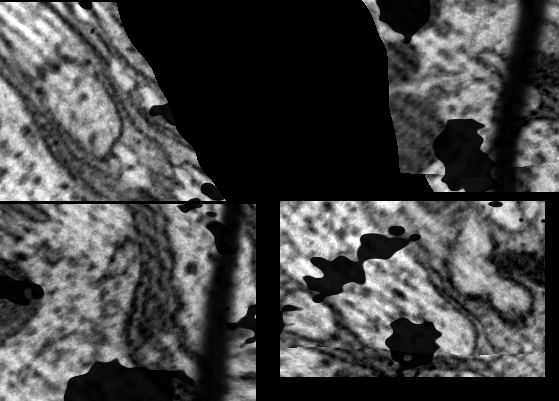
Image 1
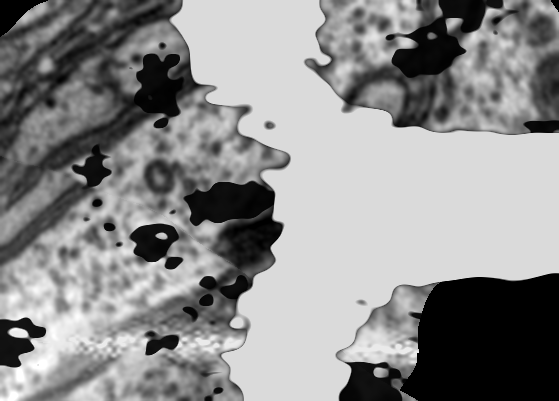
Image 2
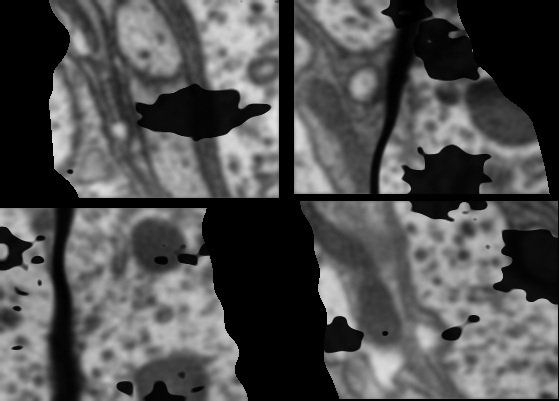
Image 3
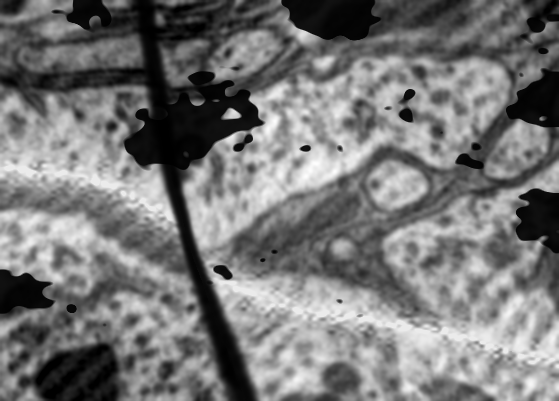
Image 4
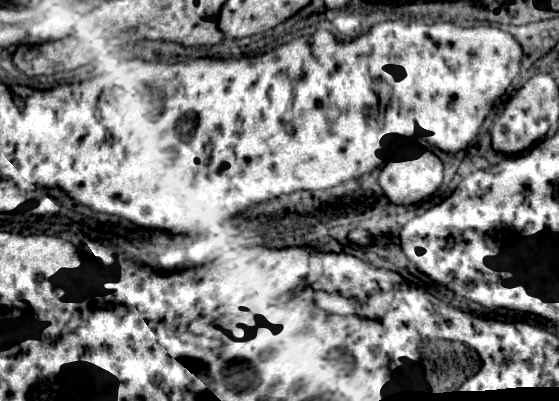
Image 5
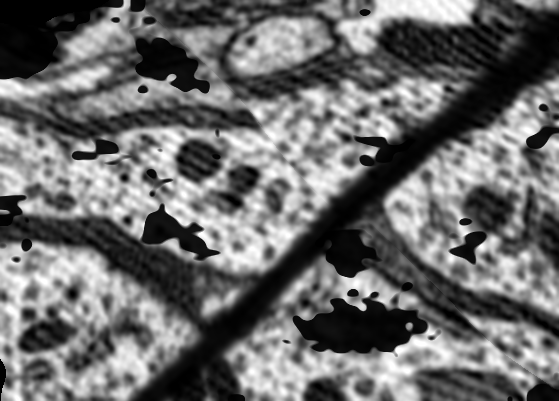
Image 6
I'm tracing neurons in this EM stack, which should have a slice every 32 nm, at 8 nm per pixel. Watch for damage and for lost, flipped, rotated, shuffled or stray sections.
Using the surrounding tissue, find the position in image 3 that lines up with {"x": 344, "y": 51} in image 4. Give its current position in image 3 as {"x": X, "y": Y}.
{"x": 410, "y": 318}

